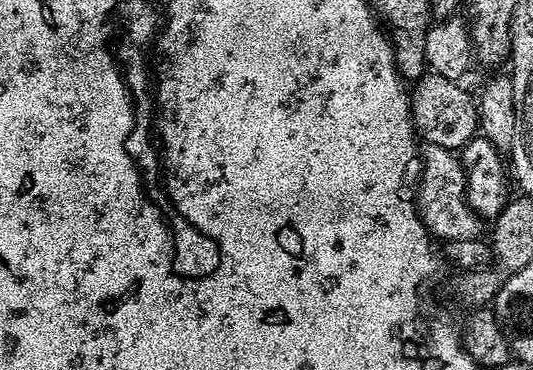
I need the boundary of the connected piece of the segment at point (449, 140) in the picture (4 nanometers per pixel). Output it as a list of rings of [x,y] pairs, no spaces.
[[[424,72],[410,90],[411,117],[415,120],[415,131],[431,147],[458,151],[465,143],[472,141],[480,132],[479,110],[476,98],[470,97],[457,81],[445,79],[445,75]]]

